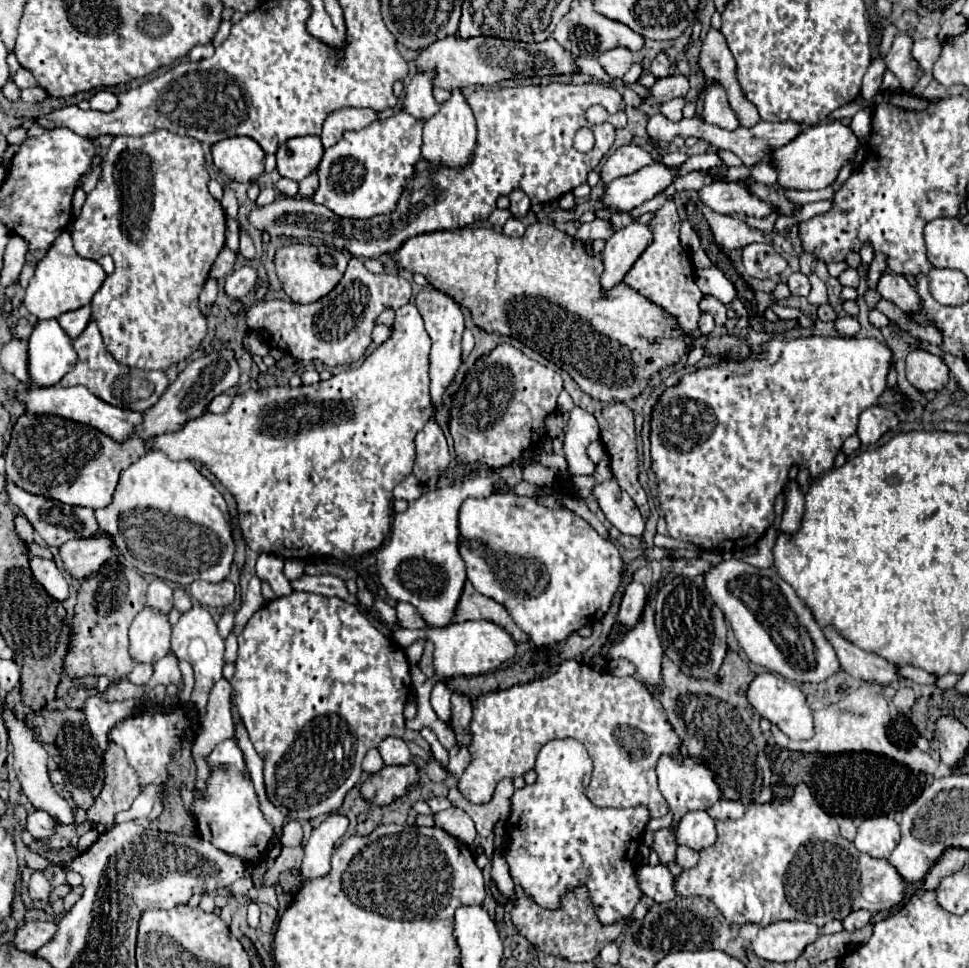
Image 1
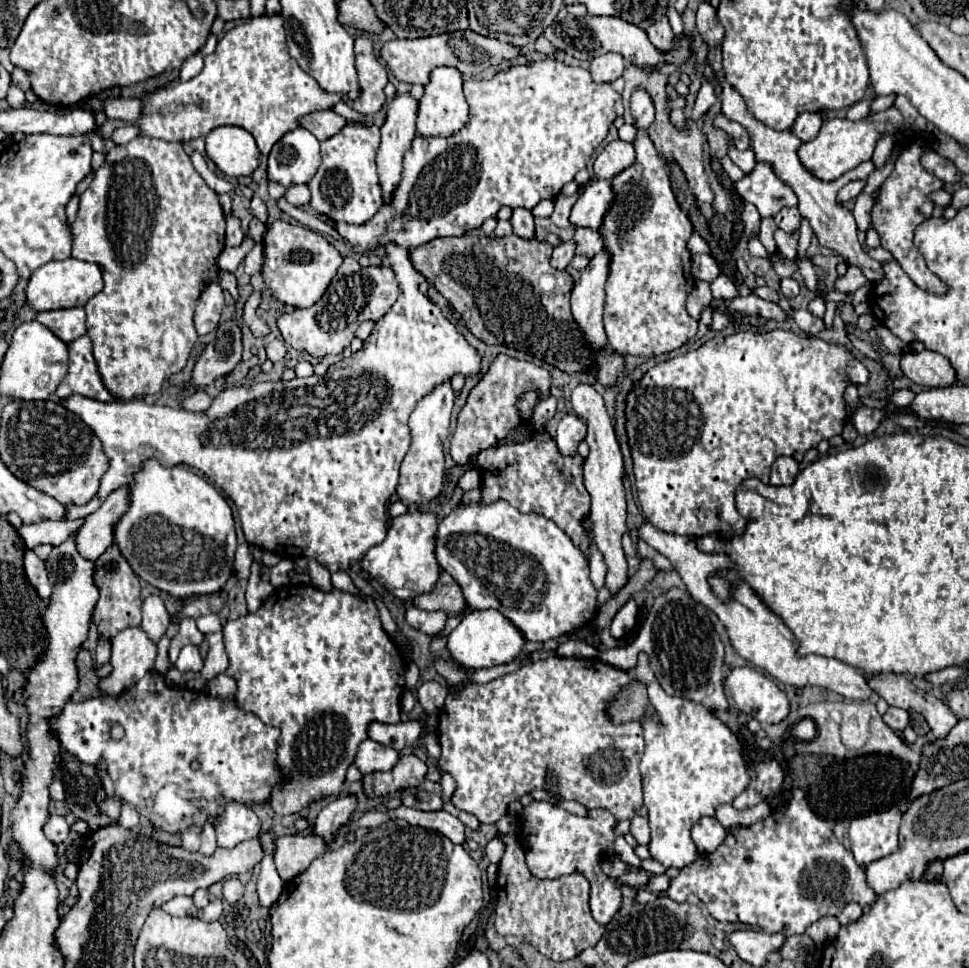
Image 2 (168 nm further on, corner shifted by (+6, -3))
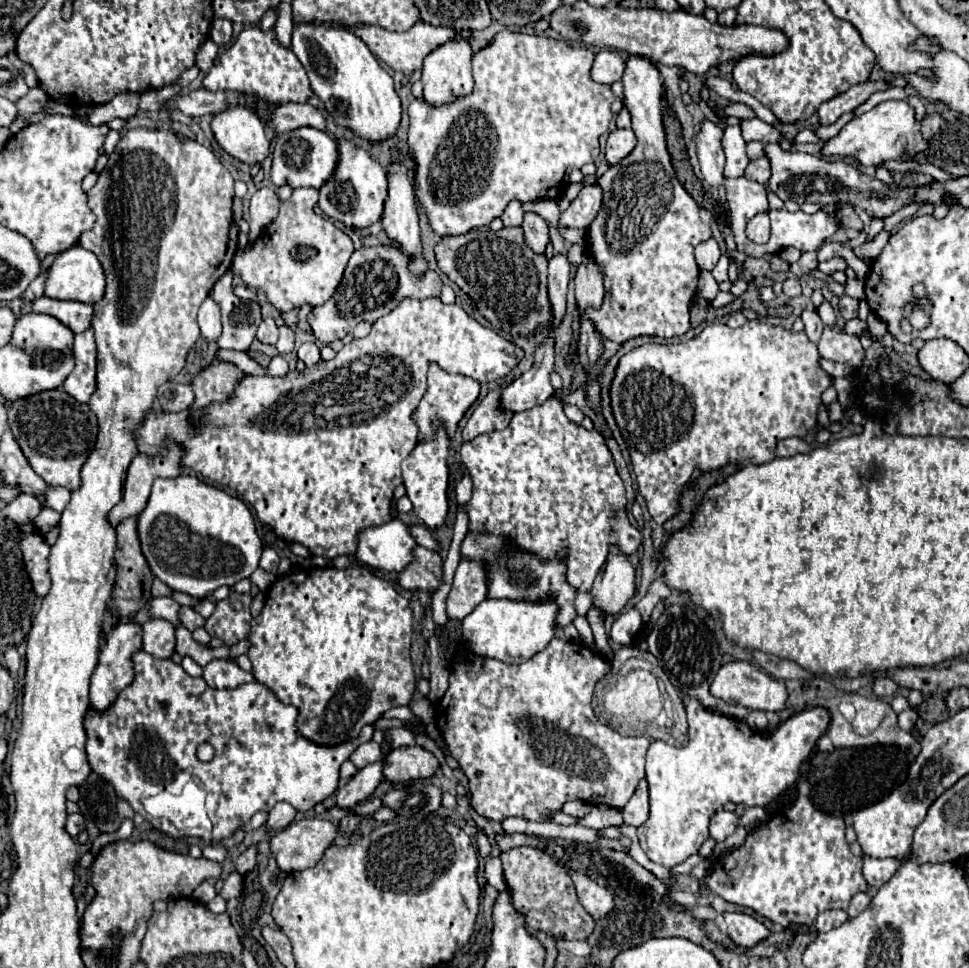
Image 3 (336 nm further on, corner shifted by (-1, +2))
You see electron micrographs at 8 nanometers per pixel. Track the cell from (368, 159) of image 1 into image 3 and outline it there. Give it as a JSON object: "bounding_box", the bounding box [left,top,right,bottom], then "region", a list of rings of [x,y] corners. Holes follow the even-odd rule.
{"bounding_box":[318,138,386,228],"region":[[[336,138],[338,144],[338,164],[334,174],[324,182],[320,188],[320,200],[318,206],[324,214],[330,218],[342,222],[350,228],[366,228],[380,220],[384,200],[386,200],[386,170],[366,152],[364,148],[356,146],[354,140],[348,138]]]}

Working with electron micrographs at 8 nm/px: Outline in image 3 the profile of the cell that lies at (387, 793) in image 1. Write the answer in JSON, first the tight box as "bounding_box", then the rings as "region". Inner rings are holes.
{"bounding_box":[384,746,438,782],"region":[[[406,746],[390,750],[384,760],[384,778],[388,782],[404,782],[414,778],[430,778],[438,770],[434,754],[420,746]]]}

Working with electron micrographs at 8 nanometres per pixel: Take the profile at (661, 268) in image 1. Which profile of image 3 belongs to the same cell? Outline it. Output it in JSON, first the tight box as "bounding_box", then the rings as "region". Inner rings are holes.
{"bounding_box":[588,56,712,344],"region":[[[632,56],[626,64],[624,76],[624,106],[632,114],[632,130],[638,138],[638,146],[616,166],[610,166],[598,184],[604,190],[602,208],[588,228],[588,252],[600,264],[606,276],[606,286],[610,286],[608,298],[602,308],[588,310],[598,332],[616,342],[624,344],[638,336],[658,336],[658,338],[680,338],[690,330],[690,304],[698,288],[700,268],[694,260],[694,248],[712,236],[710,226],[700,218],[700,208],[692,196],[678,182],[670,154],[666,148],[666,132],[662,118],[662,78],[656,66],[642,58]]]}

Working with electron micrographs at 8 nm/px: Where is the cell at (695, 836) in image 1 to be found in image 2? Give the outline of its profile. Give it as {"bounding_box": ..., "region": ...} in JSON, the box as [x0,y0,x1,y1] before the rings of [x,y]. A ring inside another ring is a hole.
{"bounding_box":[693,817,725,855],"region":[[[703,817],[693,827],[693,841],[701,855],[711,853],[725,841],[725,827],[715,817]]]}

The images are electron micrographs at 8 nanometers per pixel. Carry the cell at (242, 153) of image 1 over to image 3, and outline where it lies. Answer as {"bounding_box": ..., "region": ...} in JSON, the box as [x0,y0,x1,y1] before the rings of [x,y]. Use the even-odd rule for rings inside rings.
{"bounding_box":[212,106,270,164],"region":[[[230,106],[216,114],[212,132],[220,148],[244,164],[260,164],[270,154],[264,122],[246,106]]]}

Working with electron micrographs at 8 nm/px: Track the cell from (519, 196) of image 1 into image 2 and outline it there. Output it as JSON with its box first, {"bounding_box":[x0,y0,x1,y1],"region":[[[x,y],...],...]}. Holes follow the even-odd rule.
{"bounding_box":[511,209,535,239],"region":[[[515,209],[513,217],[511,217],[511,223],[513,223],[515,235],[519,235],[523,239],[533,239],[535,237],[535,223],[533,223],[531,211]]]}

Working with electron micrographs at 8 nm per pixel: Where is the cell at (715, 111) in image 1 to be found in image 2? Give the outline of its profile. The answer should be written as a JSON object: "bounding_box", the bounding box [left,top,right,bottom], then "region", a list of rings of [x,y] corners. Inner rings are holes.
{"bounding_box":[715,115,751,151],"region":[[[717,115],[715,127],[725,129],[725,131],[731,135],[731,139],[735,139],[735,141],[741,145],[741,151],[745,151],[745,149],[751,147],[751,137],[749,137],[747,129],[745,129],[741,123],[735,123],[735,121],[731,121],[731,119],[725,119],[723,115]]]}

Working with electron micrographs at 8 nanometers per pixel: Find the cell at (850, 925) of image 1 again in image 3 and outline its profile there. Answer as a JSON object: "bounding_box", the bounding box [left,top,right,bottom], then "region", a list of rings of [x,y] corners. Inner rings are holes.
{"bounding_box":[848,892,870,918],"region":[[[860,892],[860,894],[856,894],[852,900],[850,900],[850,906],[848,906],[848,916],[852,918],[852,916],[858,916],[864,908],[868,908],[868,904],[870,904],[870,894],[864,894],[864,892]]]}

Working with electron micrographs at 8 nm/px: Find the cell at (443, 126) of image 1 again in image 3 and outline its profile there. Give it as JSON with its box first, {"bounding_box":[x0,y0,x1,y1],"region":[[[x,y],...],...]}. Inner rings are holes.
{"bounding_box":[422,38,474,106],"region":[[[454,38],[448,44],[442,44],[434,52],[430,52],[422,68],[424,100],[432,106],[440,106],[440,104],[452,104],[452,100],[468,96],[474,86],[470,62],[472,62],[472,50],[470,50],[470,44],[462,38]]]}

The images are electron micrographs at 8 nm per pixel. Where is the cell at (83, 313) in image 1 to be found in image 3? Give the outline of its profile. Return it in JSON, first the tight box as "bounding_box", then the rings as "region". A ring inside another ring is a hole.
{"bounding_box":[32,296,92,334],"region":[[[42,296],[32,302],[32,310],[54,316],[64,326],[68,326],[74,334],[80,334],[86,328],[90,328],[90,320],[92,320],[92,306],[84,302],[62,302]]]}

